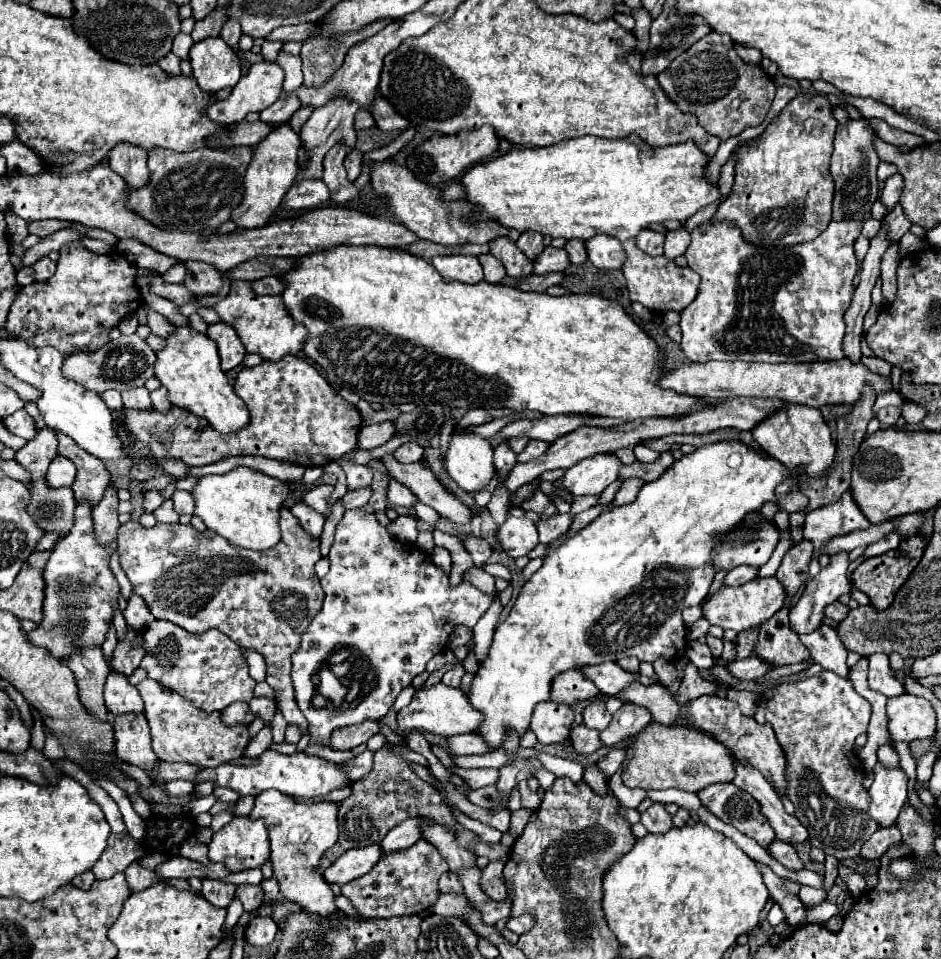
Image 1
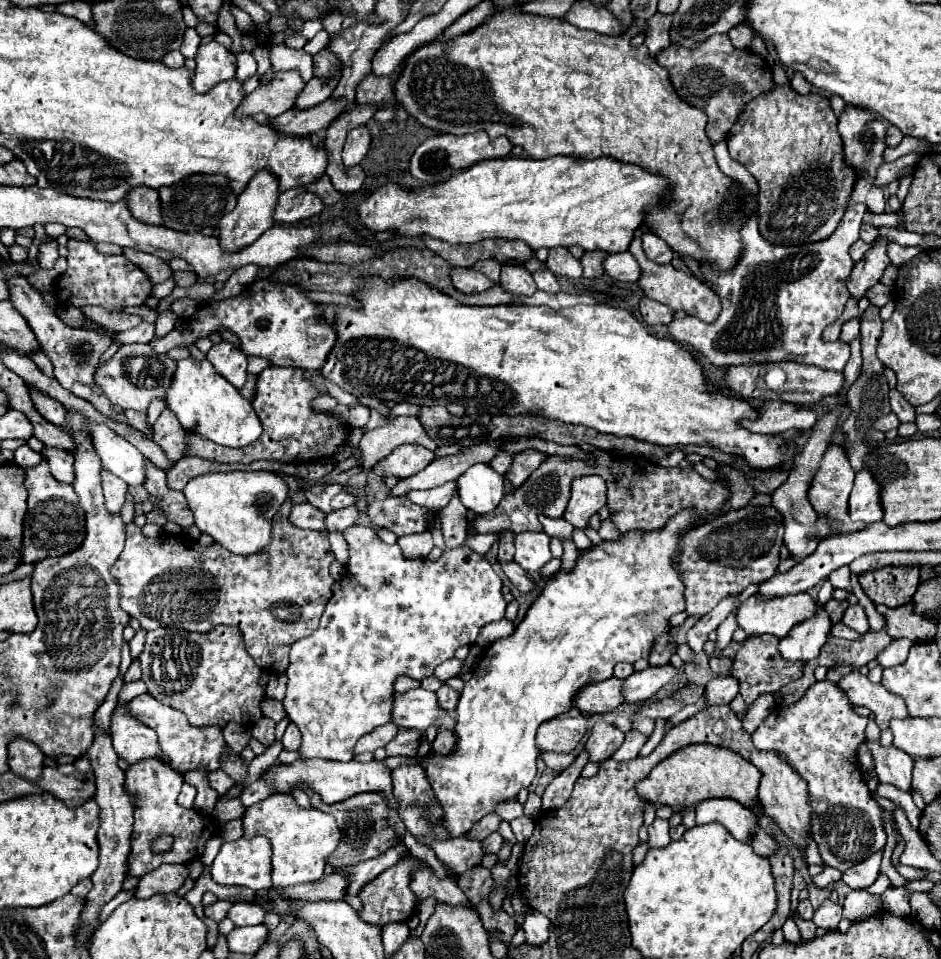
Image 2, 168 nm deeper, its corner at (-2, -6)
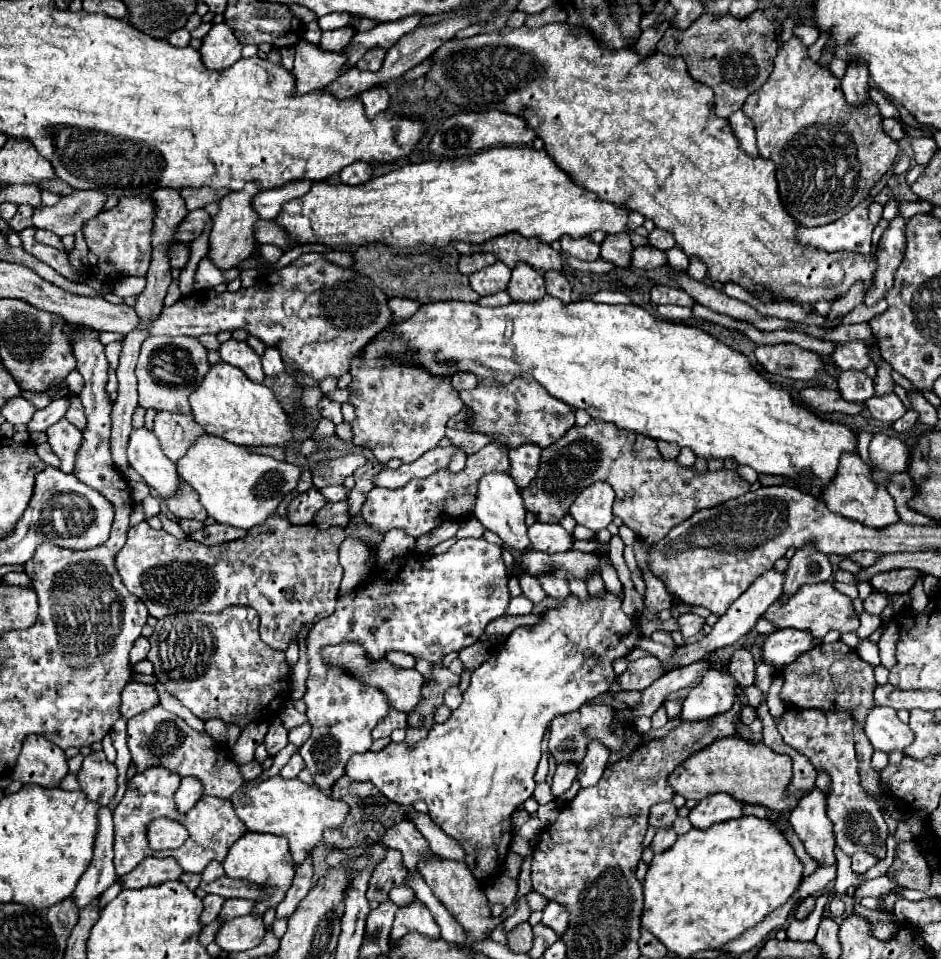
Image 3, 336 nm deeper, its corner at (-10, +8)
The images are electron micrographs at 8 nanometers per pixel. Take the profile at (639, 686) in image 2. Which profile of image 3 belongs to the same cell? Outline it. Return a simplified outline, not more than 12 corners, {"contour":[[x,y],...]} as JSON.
{"contour":[[769,570],[701,642],[675,650],[681,666],[731,646],[783,592],[783,574]]}

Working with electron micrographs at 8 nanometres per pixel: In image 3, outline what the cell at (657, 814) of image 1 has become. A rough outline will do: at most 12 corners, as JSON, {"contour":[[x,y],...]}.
{"contour":[[659,828],[653,854],[669,850],[677,840],[673,828]]}

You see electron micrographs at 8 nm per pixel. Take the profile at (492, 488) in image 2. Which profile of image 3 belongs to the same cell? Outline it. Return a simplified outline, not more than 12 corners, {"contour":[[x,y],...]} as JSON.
{"contour":[[513,478],[479,482],[473,516],[505,546],[531,546]]}

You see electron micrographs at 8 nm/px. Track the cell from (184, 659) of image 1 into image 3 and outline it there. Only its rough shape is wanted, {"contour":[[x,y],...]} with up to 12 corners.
{"contour":[[249,606],[167,616],[155,676],[203,722],[271,720],[285,652]]}

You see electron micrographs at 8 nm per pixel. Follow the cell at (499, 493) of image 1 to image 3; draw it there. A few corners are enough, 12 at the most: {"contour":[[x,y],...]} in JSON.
{"contour":[[521,578],[523,596],[533,604],[545,598],[537,578]]}

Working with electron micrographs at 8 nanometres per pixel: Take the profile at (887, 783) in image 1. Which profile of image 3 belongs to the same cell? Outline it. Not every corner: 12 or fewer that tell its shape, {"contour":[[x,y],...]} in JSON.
{"contour":[[873,706],[863,730],[873,748],[903,752],[911,728],[893,708]]}

